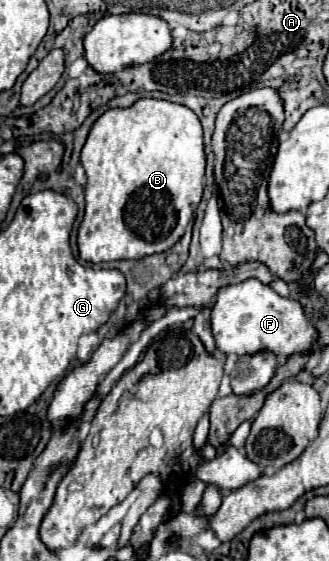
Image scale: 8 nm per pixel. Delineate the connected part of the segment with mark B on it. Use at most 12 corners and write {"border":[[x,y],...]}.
{"border":[[138,99],[94,121],[76,239],[162,253],[202,199],[200,119]]}

